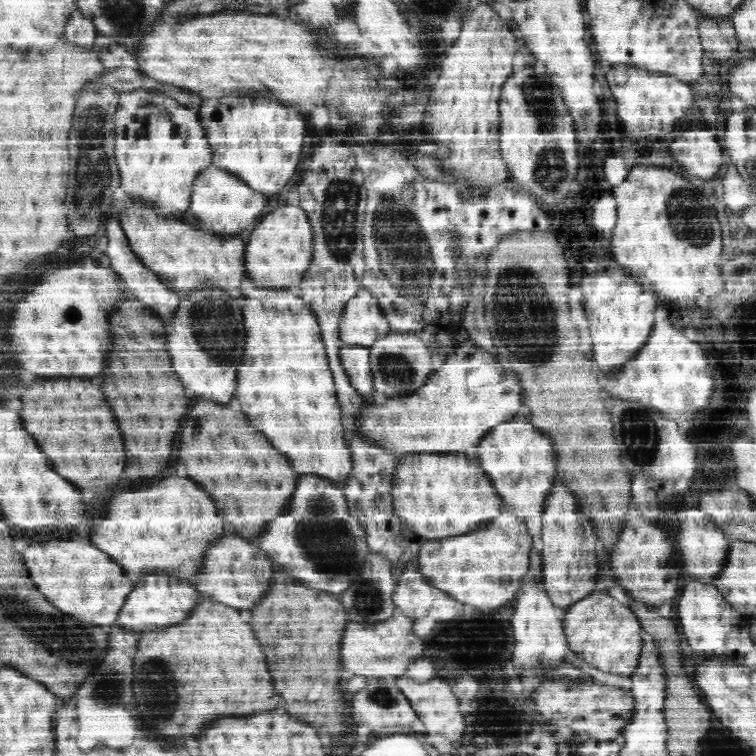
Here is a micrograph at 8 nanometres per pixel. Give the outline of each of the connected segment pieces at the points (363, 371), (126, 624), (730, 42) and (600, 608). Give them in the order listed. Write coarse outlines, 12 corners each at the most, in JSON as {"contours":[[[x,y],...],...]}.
{"contours":[[[345,344],[342,365],[352,386],[374,404],[369,346]],[[144,576],[118,623],[132,632],[182,624],[200,592]],[[699,17],[708,58],[730,60],[738,38],[728,19]],[[608,590],[565,614],[569,647],[590,667],[631,675],[647,643]]]}

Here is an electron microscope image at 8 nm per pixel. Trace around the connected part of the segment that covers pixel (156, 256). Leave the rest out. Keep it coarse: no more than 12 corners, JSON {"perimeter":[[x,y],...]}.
{"perimeter":[[132,206],[119,222],[142,262],[183,297],[242,296],[244,238],[223,240]]}

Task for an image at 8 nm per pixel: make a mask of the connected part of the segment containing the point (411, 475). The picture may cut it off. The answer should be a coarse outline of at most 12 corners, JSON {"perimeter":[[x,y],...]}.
{"perimeter":[[466,453],[403,454],[395,511],[424,539],[485,528],[504,500]]}

